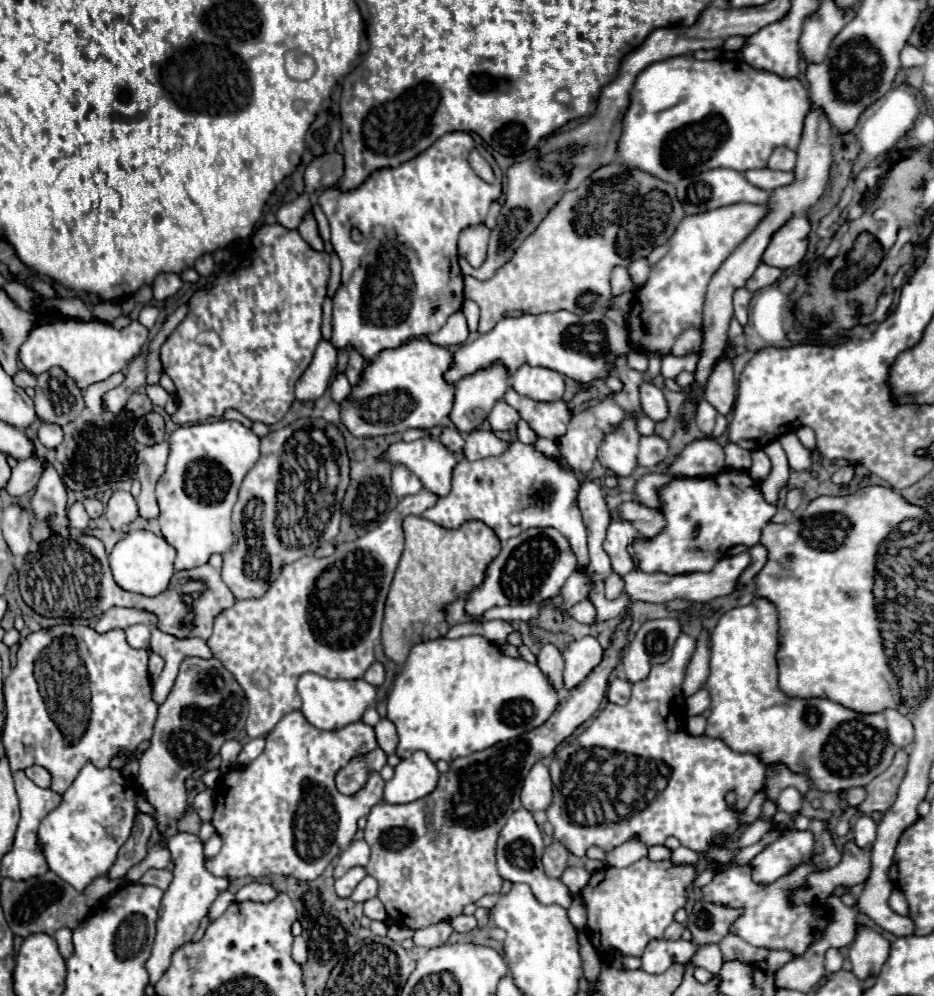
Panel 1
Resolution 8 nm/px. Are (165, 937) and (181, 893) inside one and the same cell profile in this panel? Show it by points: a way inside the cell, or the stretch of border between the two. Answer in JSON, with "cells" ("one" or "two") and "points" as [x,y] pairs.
{"cells":"one","points":[[170,914]]}

